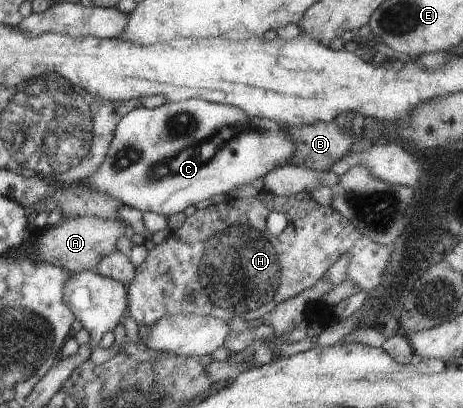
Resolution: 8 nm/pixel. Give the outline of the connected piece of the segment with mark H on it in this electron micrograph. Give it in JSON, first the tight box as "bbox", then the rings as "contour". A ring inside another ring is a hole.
{"bbox":[127,191,361,325],"contour":[[[261,191],[259,194],[246,199],[226,198],[224,201],[207,206],[200,210],[195,209],[191,216],[187,217],[183,224],[170,232],[168,236],[157,245],[149,244],[143,264],[138,266],[135,270],[133,280],[129,282],[129,304],[127,304],[128,316],[135,320],[137,325],[155,324],[161,316],[167,314],[194,314],[195,316],[210,316],[219,320],[229,322],[231,318],[241,318],[241,320],[255,320],[256,318],[263,318],[269,310],[273,310],[279,302],[288,299],[289,297],[299,294],[302,290],[313,286],[323,276],[327,268],[335,262],[341,254],[347,252],[352,246],[361,244],[361,233],[347,220],[343,218],[337,210],[329,206],[319,206],[315,203],[308,192],[301,192],[301,194],[290,194],[289,196],[281,196],[273,194],[272,192]],[[271,211],[281,212],[286,219],[286,226],[281,230],[281,233],[275,236],[275,232],[271,232],[271,228],[267,228],[267,220],[271,220]]]}

